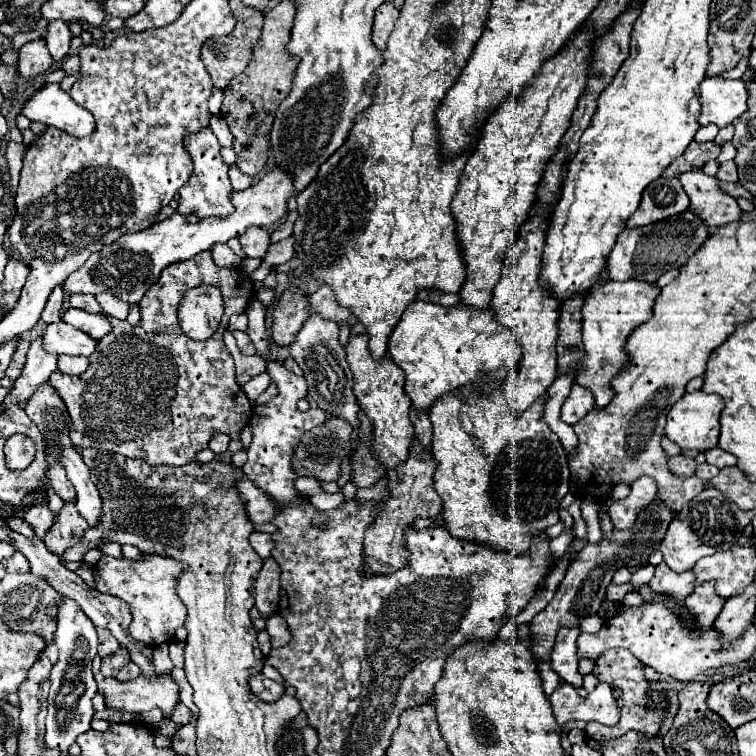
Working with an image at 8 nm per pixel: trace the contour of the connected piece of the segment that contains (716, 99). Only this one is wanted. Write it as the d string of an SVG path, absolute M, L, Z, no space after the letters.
M706 77L700 83L700 125L716 123L726 127L734 123L744 111L748 101L748 87L742 79L724 79L724 77Z

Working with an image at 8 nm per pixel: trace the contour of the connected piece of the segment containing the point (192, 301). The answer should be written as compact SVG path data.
M200 285L184 293L178 305L178 321L190 339L204 341L220 325L220 313L224 313L224 303L218 287Z

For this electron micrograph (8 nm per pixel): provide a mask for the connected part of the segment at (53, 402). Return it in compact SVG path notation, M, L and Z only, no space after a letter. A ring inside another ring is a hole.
M42 383L30 397L26 403L26 413L36 425L40 425L48 455L56 455L56 449L62 447L74 447L70 439L70 415L66 405L48 383Z

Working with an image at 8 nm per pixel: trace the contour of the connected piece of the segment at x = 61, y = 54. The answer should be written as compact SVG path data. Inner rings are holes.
M52 19L48 21L48 35L46 35L46 43L48 43L48 51L54 57L54 61L62 61L68 51L70 51L70 23L72 21L60 21L60 19Z

